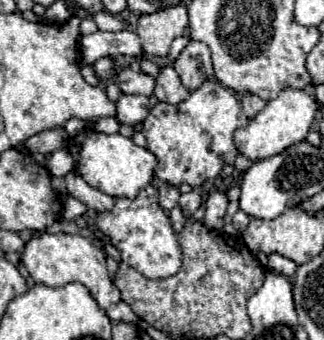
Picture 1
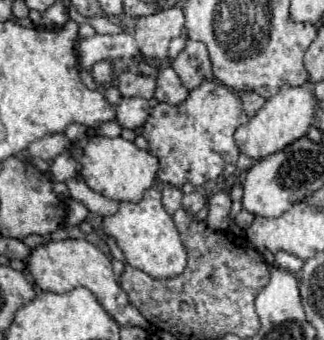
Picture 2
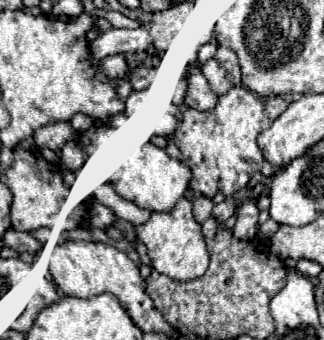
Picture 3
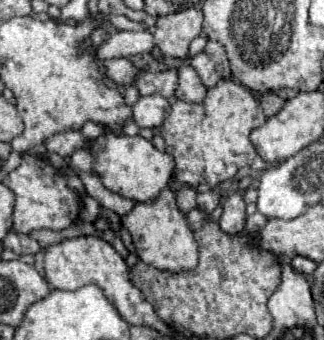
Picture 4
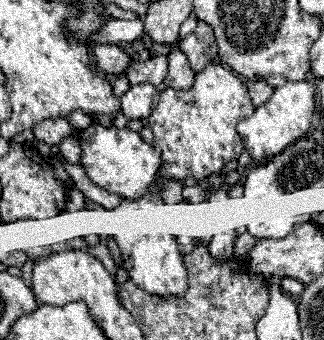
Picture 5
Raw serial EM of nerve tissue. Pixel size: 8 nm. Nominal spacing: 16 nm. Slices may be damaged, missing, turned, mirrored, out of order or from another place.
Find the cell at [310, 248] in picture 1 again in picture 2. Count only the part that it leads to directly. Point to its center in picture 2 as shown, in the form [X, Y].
[306, 230]

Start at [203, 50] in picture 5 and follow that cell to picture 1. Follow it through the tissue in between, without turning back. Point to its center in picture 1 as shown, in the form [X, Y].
[194, 66]

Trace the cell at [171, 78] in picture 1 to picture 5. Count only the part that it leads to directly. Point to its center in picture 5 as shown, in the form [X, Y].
[180, 77]

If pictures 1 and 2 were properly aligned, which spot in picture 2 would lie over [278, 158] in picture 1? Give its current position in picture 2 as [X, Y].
[280, 154]

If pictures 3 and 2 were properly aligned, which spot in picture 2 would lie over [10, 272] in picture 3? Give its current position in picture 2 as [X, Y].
[1, 280]

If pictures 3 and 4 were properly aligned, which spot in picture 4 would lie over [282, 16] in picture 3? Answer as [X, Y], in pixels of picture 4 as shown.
[267, 6]

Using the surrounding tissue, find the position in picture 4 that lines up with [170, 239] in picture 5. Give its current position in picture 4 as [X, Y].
[180, 219]

